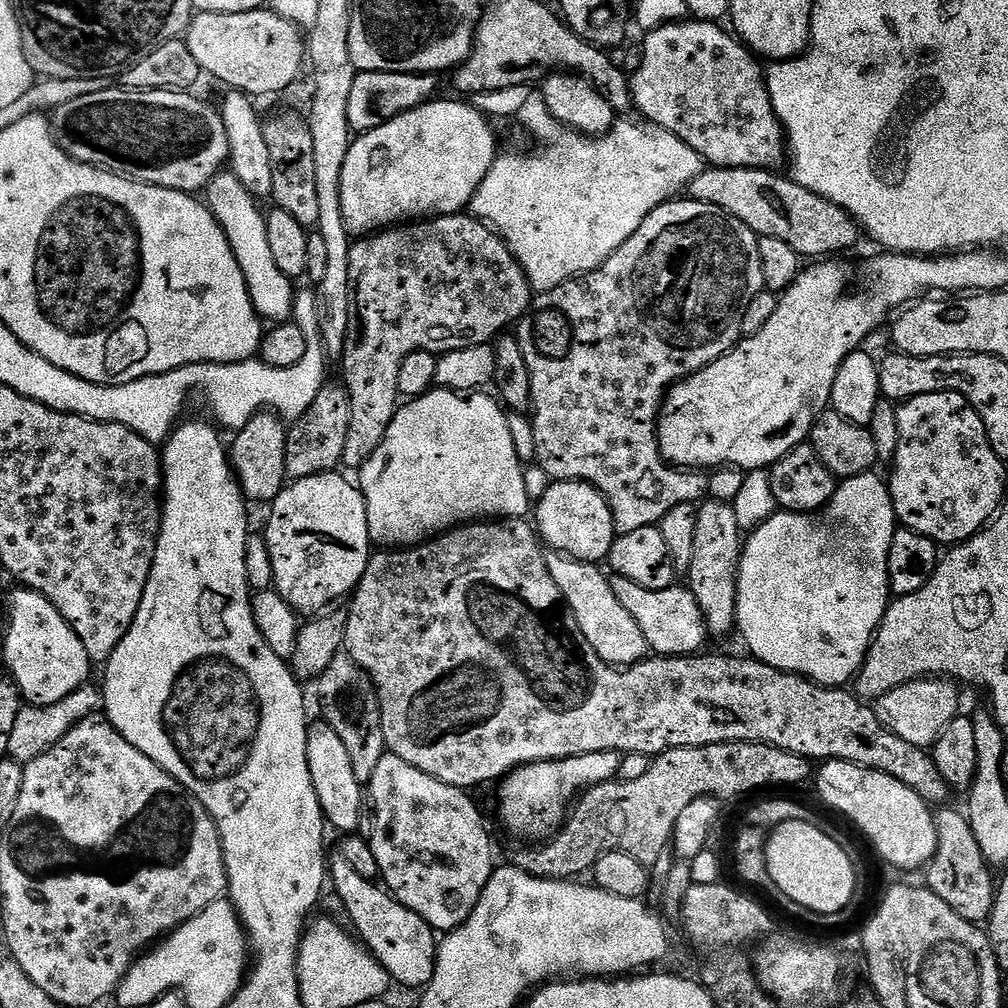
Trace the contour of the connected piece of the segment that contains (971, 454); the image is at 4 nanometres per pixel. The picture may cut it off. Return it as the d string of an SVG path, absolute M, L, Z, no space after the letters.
M957 392L922 394L903 401L897 407L898 450L891 465L892 480L887 481L897 521L907 531L935 540L940 546L963 544L975 536L999 513L1004 500L1005 461L994 454L982 418L966 398Z

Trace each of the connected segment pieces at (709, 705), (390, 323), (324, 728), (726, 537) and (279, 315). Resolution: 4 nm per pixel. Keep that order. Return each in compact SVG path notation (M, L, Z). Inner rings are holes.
M504 518L499 522L473 522L457 526L419 546L403 550L373 551L368 557L366 574L362 574L360 585L352 593L350 603L352 605L347 605L346 608L348 621L343 651L351 656L376 687L385 749L391 755L402 758L402 762L410 762L410 766L418 766L418 770L438 778L438 782L446 782L455 788L473 790L472 788L478 787L479 784L488 784L491 780L499 782L521 764L565 760L571 756L585 756L595 752L633 752L655 758L666 750L675 748L710 746L722 742L754 742L769 744L790 754L798 754L809 762L849 760L851 764L873 768L882 774L898 778L902 786L910 786L910 790L914 790L914 794L921 796L930 806L944 806L949 803L948 783L946 778L942 778L942 774L938 774L938 766L934 766L931 751L905 742L904 739L898 738L898 734L886 730L882 722L878 722L875 707L868 705L867 708L864 705L867 703L861 697L843 687L826 688L802 676L793 676L791 672L779 672L755 658L743 660L740 656L700 654L695 658L669 658L653 655L638 664L620 667L602 662L602 658L594 654L590 642L586 642L576 617L568 611L564 595L558 590L548 569L546 552L538 539L538 533L527 519Z
M457 214L455 216L437 216L425 219L423 222L408 222L403 226L392 226L379 234L369 235L367 238L360 238L353 243L350 250L350 282L348 283L348 297L350 298L350 318L348 319L348 333L344 339L344 380L342 387L348 391L350 404L350 428L346 430L346 450L342 461L346 469L359 470L363 468L367 460L378 450L382 438L386 438L386 430L392 419L396 417L398 403L401 399L398 390L398 370L402 362L411 352L427 350L437 354L462 350L470 346L487 344L495 341L505 330L511 326L519 325L520 321L528 315L534 299L532 283L528 281L528 275L524 267L516 261L516 255L508 248L499 232L493 230L482 220L477 220L471 214Z
M323 720L313 721L307 730L307 764L314 782L315 793L318 794L320 809L329 827L334 826L340 834L352 834L359 828L362 816L362 785L351 769L350 754L346 746L330 725Z
M708 500L698 508L698 526L694 530L694 554L686 569L686 587L694 594L713 637L724 636L736 628L736 579L740 569L742 530L731 504Z
M222 170L208 184L206 203L227 236L228 244L247 282L248 293L257 315L263 321L272 321L272 324L289 321L293 315L296 290L292 288L293 281L282 274L271 257L266 235L267 217L256 206L257 199L242 186L242 182L237 180L237 176L230 170Z

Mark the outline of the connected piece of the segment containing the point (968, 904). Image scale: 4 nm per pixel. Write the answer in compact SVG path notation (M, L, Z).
M944 806L935 813L935 817L938 850L926 866L926 886L938 894L938 898L942 898L942 902L946 902L946 906L958 914L958 918L966 918L966 922L971 924L983 925L996 901L997 877L992 877L993 869L982 854L982 846L978 846L978 838L974 838L974 830L963 811L955 812L952 806Z

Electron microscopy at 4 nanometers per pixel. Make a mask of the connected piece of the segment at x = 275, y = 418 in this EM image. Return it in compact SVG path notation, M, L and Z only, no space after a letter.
M263 410L247 426L235 433L236 441L230 444L230 467L240 484L240 491L249 501L267 505L286 486L286 438L288 428L275 412Z

